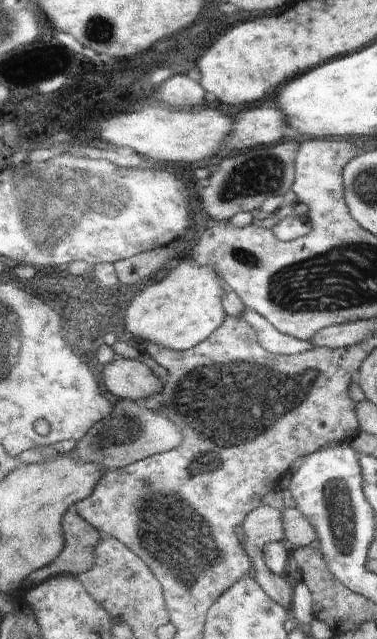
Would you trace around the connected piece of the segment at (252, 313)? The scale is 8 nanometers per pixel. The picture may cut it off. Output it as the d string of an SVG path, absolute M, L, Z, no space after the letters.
M244 305L241 315L254 327L259 343L271 353L292 356L311 348L317 348L309 340L300 340L281 333L252 307Z

